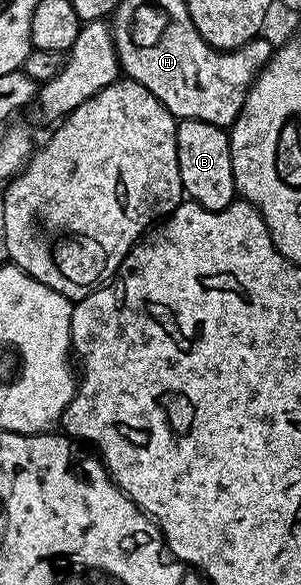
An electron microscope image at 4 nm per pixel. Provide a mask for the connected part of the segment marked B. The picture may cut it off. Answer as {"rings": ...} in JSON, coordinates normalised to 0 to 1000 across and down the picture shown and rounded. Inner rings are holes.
{"rings":[[[608,202],[591,209],[585,253],[605,323],[628,344],[664,349],[681,359],[741,359],[781,345],[764,232],[741,217],[678,205]]]}

